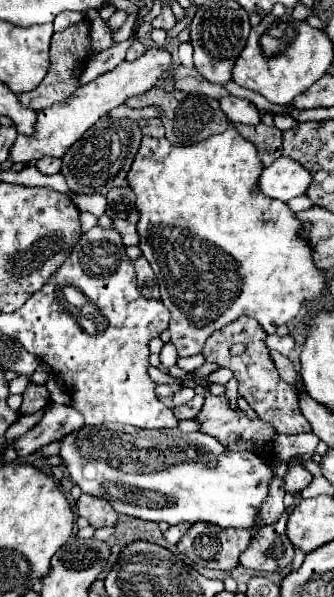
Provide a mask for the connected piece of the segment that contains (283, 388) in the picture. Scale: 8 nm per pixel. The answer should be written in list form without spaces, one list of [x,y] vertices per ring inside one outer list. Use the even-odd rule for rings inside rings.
[[[241,316],[239,320],[227,324],[225,328],[217,330],[203,348],[203,356],[207,362],[217,362],[221,368],[233,370],[235,378],[239,380],[239,394],[249,402],[253,410],[257,410],[257,416],[265,422],[269,422],[275,430],[285,432],[285,434],[301,434],[301,432],[311,432],[311,426],[307,424],[305,416],[301,416],[299,404],[297,404],[297,390],[283,382],[277,374],[277,368],[273,360],[269,358],[269,350],[265,346],[265,330],[247,316]],[[243,344],[245,350],[243,354],[231,354],[231,346]]]

